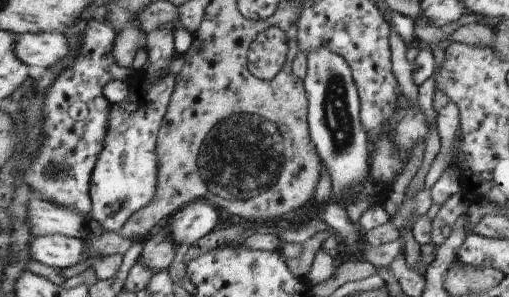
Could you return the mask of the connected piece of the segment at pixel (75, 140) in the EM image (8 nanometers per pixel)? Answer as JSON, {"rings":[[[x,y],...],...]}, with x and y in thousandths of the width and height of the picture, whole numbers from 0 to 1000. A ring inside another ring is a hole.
{"rings":[[[187,54],[175,64],[155,131],[153,178],[138,205],[138,219],[112,253],[88,300],[79,367],[81,485],[63,535],[59,559],[49,572],[45,609],[59,636],[69,636],[75,657],[86,657],[86,673],[114,687],[155,717],[163,734],[177,737],[175,710],[175,596],[198,505],[200,478],[210,438],[214,391],[214,343],[200,323],[200,290],[212,273],[232,266],[244,273],[259,246],[259,232],[236,226],[220,192],[218,158],[226,121],[224,101],[208,67]],[[98,549],[114,549],[126,569],[114,576],[114,593],[100,603],[86,589],[86,566]]]}

